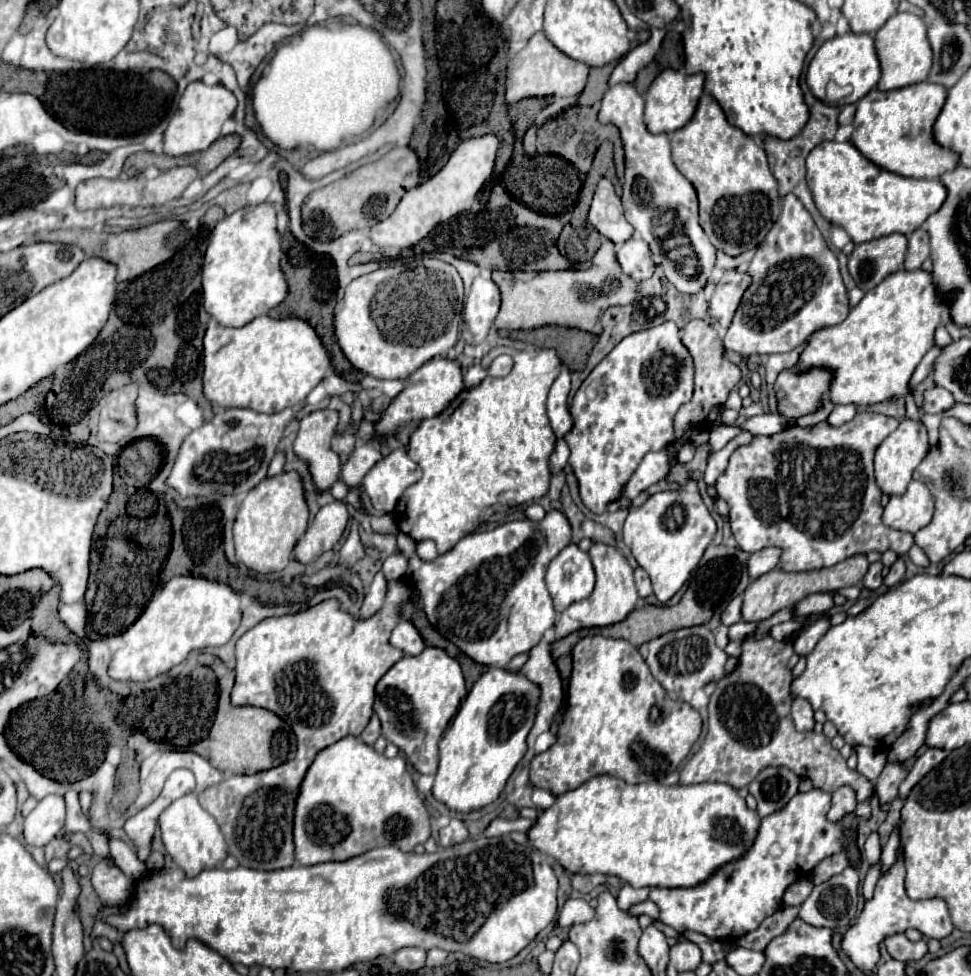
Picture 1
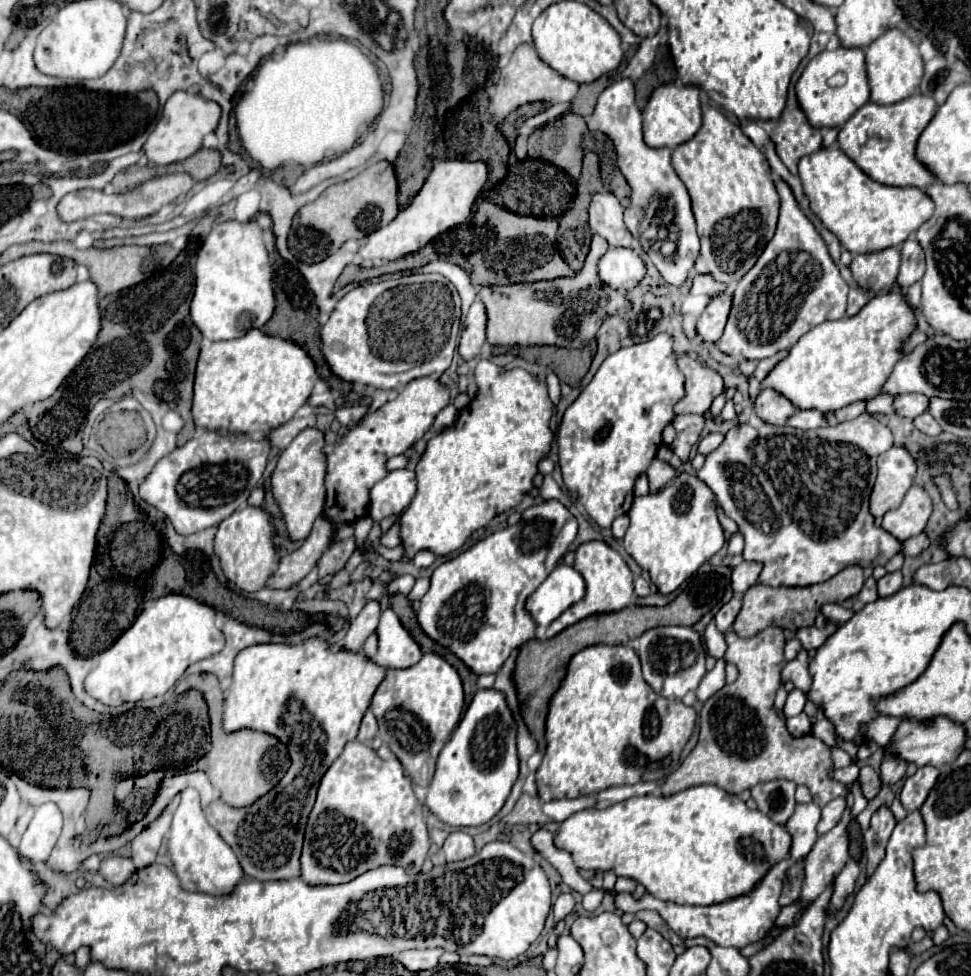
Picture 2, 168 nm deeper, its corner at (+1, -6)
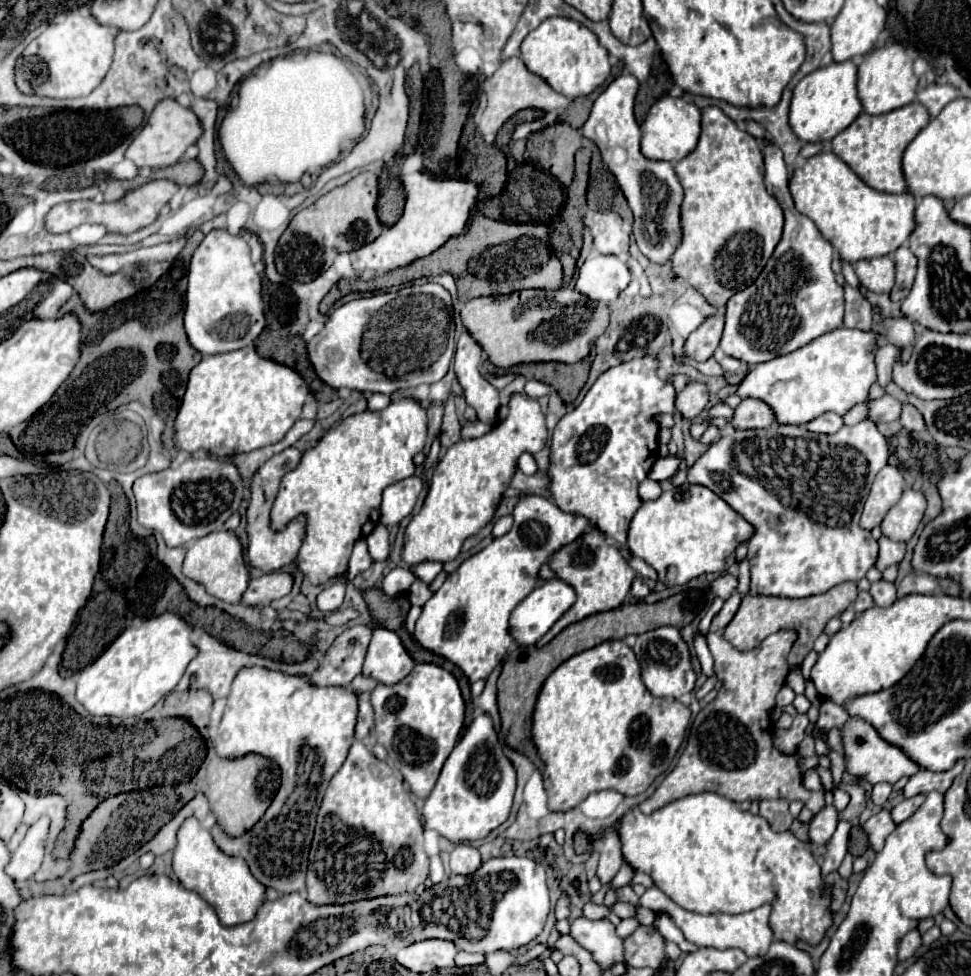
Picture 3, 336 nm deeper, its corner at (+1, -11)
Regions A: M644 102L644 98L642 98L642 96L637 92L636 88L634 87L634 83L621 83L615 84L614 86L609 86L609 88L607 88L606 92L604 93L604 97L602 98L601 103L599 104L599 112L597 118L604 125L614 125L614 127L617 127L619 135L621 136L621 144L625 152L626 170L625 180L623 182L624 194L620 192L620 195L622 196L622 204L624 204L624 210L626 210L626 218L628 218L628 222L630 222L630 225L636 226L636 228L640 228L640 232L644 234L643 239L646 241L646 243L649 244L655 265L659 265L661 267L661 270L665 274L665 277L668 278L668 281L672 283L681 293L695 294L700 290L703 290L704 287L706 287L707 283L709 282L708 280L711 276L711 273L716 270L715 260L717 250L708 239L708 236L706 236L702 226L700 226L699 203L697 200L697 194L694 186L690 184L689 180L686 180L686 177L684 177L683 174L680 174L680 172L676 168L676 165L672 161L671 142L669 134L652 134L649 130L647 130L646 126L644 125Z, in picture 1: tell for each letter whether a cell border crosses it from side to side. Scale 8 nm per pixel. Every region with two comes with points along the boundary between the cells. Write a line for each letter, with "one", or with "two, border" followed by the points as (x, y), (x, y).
A: one

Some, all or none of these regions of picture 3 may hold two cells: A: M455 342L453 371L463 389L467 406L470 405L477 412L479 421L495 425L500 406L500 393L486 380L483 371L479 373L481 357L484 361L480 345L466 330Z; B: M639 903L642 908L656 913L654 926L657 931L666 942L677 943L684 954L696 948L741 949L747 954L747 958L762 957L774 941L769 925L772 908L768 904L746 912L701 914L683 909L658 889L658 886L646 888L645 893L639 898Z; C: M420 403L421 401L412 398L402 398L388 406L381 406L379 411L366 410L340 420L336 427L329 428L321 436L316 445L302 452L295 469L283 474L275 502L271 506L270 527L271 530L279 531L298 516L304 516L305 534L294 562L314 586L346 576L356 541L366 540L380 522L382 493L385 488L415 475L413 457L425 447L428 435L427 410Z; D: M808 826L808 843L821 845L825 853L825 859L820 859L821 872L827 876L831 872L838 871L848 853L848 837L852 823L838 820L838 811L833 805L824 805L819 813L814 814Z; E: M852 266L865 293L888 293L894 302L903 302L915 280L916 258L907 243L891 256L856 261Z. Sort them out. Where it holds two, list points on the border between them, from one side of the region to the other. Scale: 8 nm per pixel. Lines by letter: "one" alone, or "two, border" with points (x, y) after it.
A: one
B: two, border (656, 914), (660, 911), (665, 911), (682, 935), (696, 947)
C: one
D: two, border (839, 821), (832, 834), (824, 847)
E: two, border (891, 256), (894, 262), (895, 275), (894, 282), (888, 293)

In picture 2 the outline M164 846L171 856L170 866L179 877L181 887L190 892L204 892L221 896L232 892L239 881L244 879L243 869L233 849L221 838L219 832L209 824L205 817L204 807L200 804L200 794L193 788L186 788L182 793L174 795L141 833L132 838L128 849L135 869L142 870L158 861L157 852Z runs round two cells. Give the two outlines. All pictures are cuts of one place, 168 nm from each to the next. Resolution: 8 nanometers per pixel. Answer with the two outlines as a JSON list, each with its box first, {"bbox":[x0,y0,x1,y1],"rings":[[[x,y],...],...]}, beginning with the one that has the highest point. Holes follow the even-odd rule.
[{"bbox":[164,788,245,896],"rings":[[[186,788],[180,793],[180,802],[172,816],[170,830],[164,842],[164,850],[166,846],[173,860],[170,866],[177,873],[184,890],[221,896],[232,892],[239,881],[244,879],[245,875],[235,852],[207,821],[204,807],[200,804],[200,794],[193,788]]]},{"bbox":[128,793,180,870],"rings":[[[180,793],[174,795],[159,815],[155,817],[155,820],[152,820],[141,833],[132,838],[128,846],[128,849],[131,848],[131,852],[128,852],[128,855],[131,857],[135,869],[142,870],[142,868],[147,868],[147,866],[158,861],[155,856],[159,852],[159,846],[161,846],[161,850],[164,846],[165,838],[170,830],[172,816],[174,816],[179,802]]]}]

